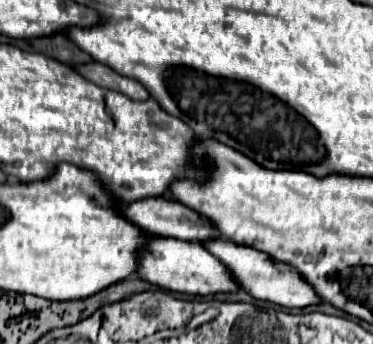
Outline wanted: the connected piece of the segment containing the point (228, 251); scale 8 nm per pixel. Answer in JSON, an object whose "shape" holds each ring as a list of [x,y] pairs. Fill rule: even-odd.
{"shape":[[[214,237],[210,241],[204,241],[202,245],[208,253],[212,253],[218,261],[222,261],[228,267],[228,271],[234,275],[234,281],[238,283],[238,287],[242,291],[250,293],[254,299],[270,301],[270,303],[276,303],[276,305],[282,305],[288,309],[302,309],[302,307],[308,307],[318,301],[318,295],[314,293],[314,289],[300,277],[300,273],[296,269],[292,269],[286,263],[272,261],[270,257],[266,257],[266,253],[262,253],[258,249],[242,247],[232,241],[226,241],[222,237]]]}

